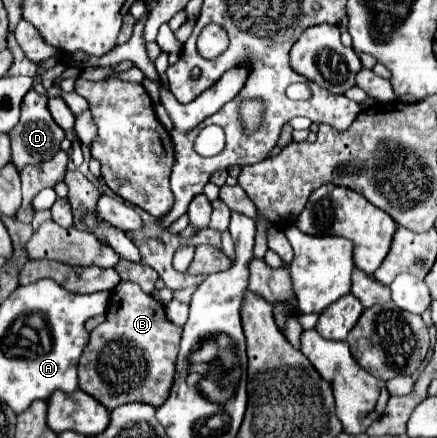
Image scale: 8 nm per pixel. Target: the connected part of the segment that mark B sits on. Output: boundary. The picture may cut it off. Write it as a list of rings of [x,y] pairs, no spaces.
[[[120,282],[112,294],[106,310],[106,320],[90,332],[90,342],[84,348],[78,364],[78,388],[94,396],[108,410],[114,410],[126,402],[146,402],[152,406],[162,406],[168,390],[174,382],[174,364],[178,356],[182,328],[172,324],[166,318],[166,310],[160,302],[156,302],[150,294],[142,292],[134,282]]]

